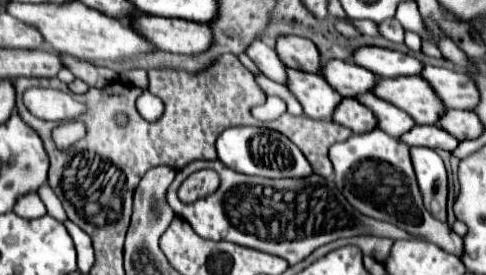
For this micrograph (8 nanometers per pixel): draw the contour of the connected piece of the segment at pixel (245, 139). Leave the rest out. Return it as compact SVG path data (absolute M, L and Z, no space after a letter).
M233 126L225 130L216 140L217 157L225 166L235 172L263 178L307 178L313 174L307 158L299 148L295 148L289 138L269 128L255 126Z

